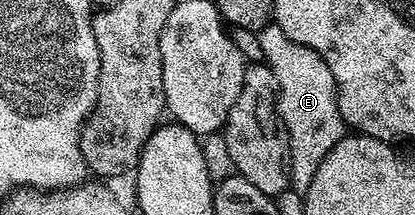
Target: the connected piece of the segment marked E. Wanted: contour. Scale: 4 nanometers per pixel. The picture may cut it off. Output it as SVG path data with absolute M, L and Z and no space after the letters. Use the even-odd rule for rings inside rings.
M271 23L257 34L259 47L263 47L263 58L279 83L279 91L285 89L285 111L281 120L289 117L288 125L297 129L297 137L301 141L333 141L341 142L346 136L347 126L337 106L337 97L329 97L329 74L327 63L315 50L303 43L295 43L287 35L287 31ZM329 125L333 125L333 133L329 133Z

